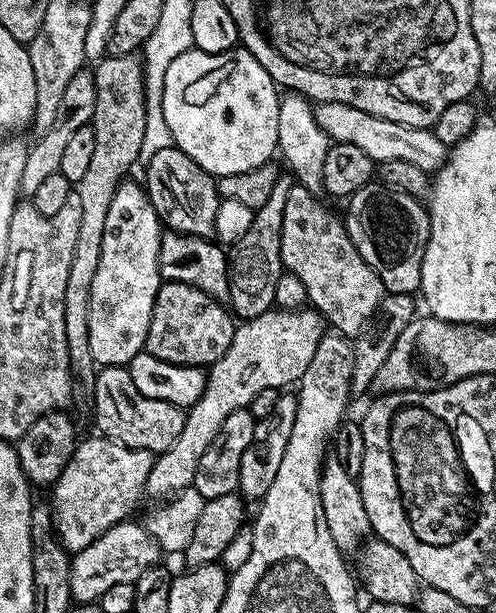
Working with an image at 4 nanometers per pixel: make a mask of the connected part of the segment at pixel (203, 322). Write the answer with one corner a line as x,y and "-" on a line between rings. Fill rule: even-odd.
165,281
155,297
145,350
168,363
208,369
227,353
234,330
234,316
224,302
212,299
203,289
195,289
190,283

